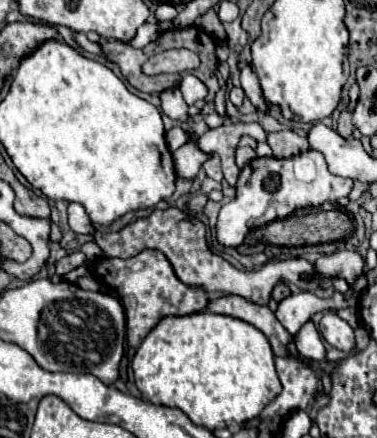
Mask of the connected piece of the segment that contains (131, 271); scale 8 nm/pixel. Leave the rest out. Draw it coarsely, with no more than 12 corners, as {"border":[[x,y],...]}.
{"border":[[157,249],[101,255],[91,275],[121,299],[127,345],[163,317],[201,313],[207,291],[179,281]]}

